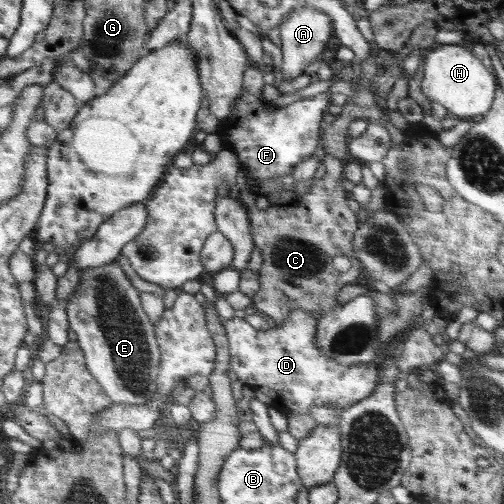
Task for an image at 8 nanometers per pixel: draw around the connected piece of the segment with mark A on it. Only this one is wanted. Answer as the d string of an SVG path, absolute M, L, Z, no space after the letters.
M302 7L291 14L283 25L279 26L280 41L282 43L282 65L281 72L283 78L290 80L303 73L304 68L316 60L316 56L328 47L332 41L333 28L330 24L330 18L324 14L324 11L316 8Z

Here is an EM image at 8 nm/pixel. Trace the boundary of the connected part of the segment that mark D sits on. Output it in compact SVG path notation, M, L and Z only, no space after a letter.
M296 308L291 310L290 316L287 317L285 323L282 326L271 326L268 332L260 332L260 330L254 330L250 324L244 319L239 317L233 317L229 320L223 320L223 327L225 328L225 335L227 336L227 341L229 342L229 353L230 353L230 364L231 372L233 376L243 382L244 385L255 388L260 386L260 389L265 391L268 396L272 398L272 406L277 408L285 416L295 415L295 414L310 414L310 406L316 404L318 406L326 406L329 408L341 408L342 410L350 408L352 405L356 404L358 401L363 401L368 398L373 393L375 386L379 384L381 371L374 362L370 363L359 363L358 365L344 366L342 363L334 362L332 359L328 358L326 354L319 350L318 339L316 339L316 334L318 334L318 322L321 315L314 315L313 313L307 314L306 310L301 308Z

